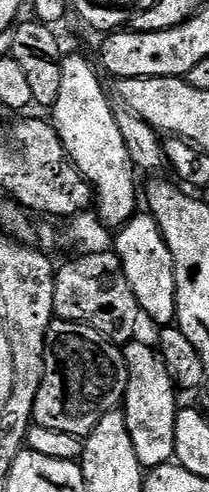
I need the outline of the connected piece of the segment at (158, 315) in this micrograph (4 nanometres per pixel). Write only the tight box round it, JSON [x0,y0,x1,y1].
[114,212,176,328]

